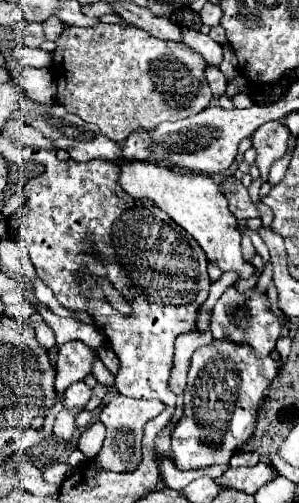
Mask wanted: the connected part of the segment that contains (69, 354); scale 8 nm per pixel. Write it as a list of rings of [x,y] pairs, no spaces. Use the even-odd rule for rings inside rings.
[[[70,340],[60,346],[56,360],[56,390],[64,392],[72,382],[84,380],[90,374],[90,364],[98,358],[98,352],[86,346],[82,340]]]

